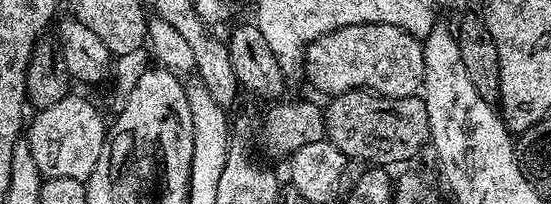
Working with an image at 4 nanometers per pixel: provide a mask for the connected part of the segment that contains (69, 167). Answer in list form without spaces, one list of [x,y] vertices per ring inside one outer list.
[[[69,93],[62,101],[58,101],[55,105],[49,107],[39,108],[35,114],[36,116],[33,119],[31,116],[26,127],[26,142],[30,153],[34,157],[34,165],[38,165],[40,174],[45,179],[70,177],[81,181],[88,180],[90,173],[94,173],[94,165],[98,165],[98,157],[102,157],[106,142],[106,119],[104,123],[99,109],[90,100],[83,99],[76,93]]]

